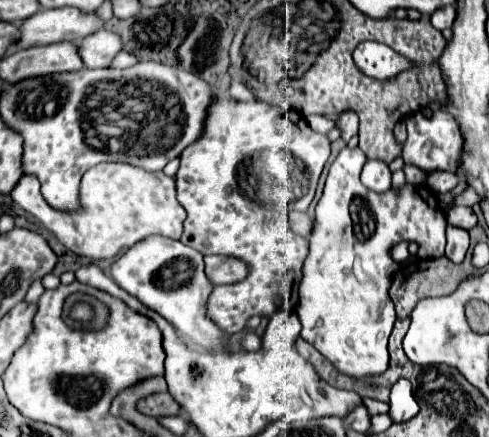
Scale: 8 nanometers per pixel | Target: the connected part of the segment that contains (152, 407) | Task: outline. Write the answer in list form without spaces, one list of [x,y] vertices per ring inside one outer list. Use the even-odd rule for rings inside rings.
[[[164,392],[164,394],[152,394],[144,400],[138,402],[138,410],[148,414],[148,416],[154,416],[154,418],[160,418],[160,416],[174,416],[174,414],[180,414],[180,406],[168,398],[170,394]]]

